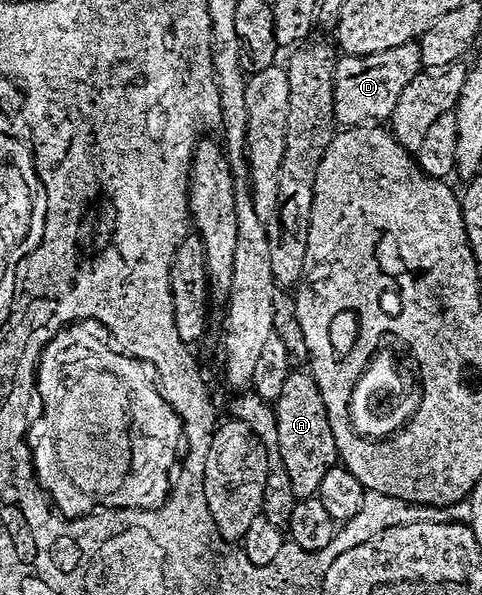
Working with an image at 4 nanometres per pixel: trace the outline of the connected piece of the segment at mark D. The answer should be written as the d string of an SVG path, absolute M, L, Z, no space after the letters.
M415 40L402 43L398 47L390 47L386 51L378 51L374 55L341 56L337 60L334 71L334 115L337 126L368 127L373 123L387 122L392 116L398 99L402 99L402 90L406 88L406 83L410 83L410 79L414 79L414 75L421 72L420 47Z

